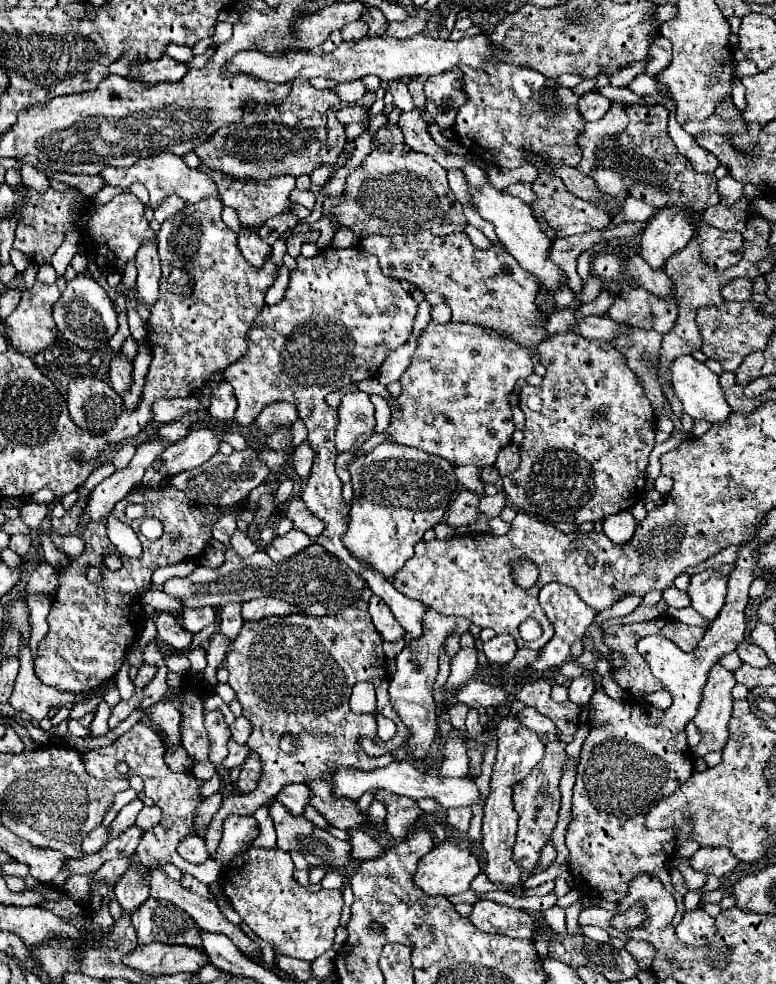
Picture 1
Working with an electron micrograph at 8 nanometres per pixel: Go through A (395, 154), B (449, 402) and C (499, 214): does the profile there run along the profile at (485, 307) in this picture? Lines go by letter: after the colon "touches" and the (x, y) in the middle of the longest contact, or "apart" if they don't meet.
A: touches (412, 233)
B: touches (494, 334)
C: touches (522, 267)

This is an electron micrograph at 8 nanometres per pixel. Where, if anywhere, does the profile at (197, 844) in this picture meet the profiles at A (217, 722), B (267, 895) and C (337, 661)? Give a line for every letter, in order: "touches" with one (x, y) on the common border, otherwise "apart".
A: apart
B: apart
C: touches (206, 848)

